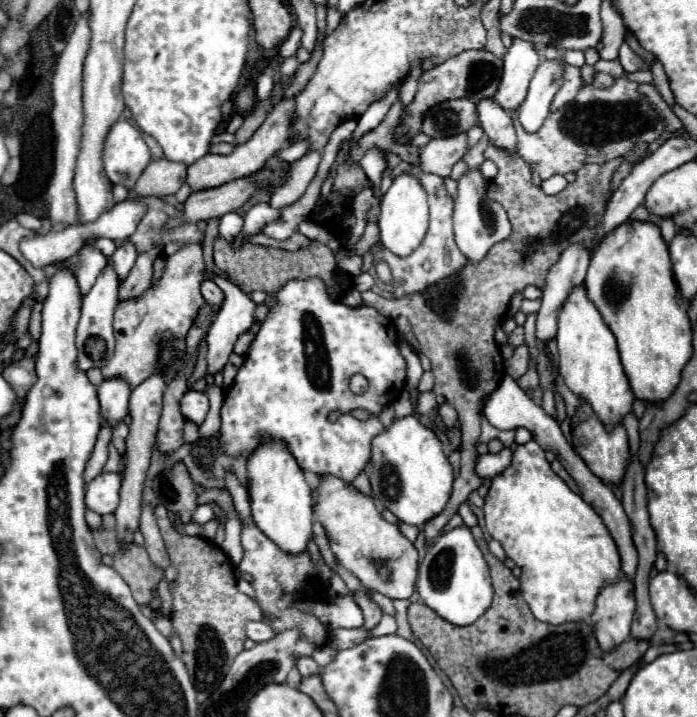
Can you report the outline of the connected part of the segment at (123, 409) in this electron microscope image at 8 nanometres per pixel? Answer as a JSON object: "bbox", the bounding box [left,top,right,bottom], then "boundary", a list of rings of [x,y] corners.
{"bbox":[97,380,129,428],"boundary":[[[103,380],[97,388],[99,402],[101,402],[101,416],[103,420],[115,428],[127,416],[127,402],[129,402],[129,386],[123,380]]]}

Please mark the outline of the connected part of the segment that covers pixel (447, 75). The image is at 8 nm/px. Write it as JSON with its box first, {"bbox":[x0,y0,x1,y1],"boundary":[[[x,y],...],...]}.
{"bbox":[393,50,503,144],"boundary":[[[465,50],[457,56],[447,58],[441,64],[433,64],[433,68],[425,70],[419,76],[419,90],[417,90],[413,102],[403,108],[399,124],[393,130],[393,138],[399,144],[411,144],[411,138],[421,132],[421,124],[423,124],[425,114],[435,104],[441,104],[447,100],[461,100],[461,98],[469,98],[471,102],[477,104],[483,98],[491,98],[499,86],[501,68],[503,68],[503,60],[493,56],[487,50]]]}

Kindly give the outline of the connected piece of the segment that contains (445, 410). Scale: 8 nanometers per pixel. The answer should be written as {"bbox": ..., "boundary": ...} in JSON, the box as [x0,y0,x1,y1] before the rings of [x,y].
{"bbox":[439,404,459,428],"boundary":[[[441,404],[439,412],[441,412],[441,418],[443,418],[443,422],[445,422],[447,428],[453,428],[457,424],[459,414],[457,414],[457,410],[451,404]]]}

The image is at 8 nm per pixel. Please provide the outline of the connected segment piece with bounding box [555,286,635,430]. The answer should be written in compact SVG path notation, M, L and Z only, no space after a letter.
M577 286L561 306L555 338L559 344L559 374L565 386L593 408L607 430L613 430L633 410L635 396L623 372L615 336L601 320L597 308L587 300L583 286Z

